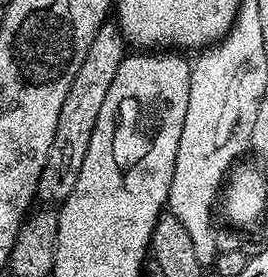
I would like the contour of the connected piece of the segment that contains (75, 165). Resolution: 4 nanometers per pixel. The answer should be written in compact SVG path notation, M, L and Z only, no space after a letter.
M116 22L102 23L95 33L95 41L91 41L91 49L87 49L83 65L79 65L79 73L75 73L75 81L71 81L71 89L67 89L63 109L59 109L55 137L51 141L51 149L47 149L43 173L39 173L37 193L42 200L63 201L71 189L75 189L75 181L79 181L79 173L83 169L83 157L87 157L87 145L91 145L91 133L95 133L95 121L99 121L99 109L103 109L103 97L107 97L107 89L111 89L111 81L115 81L115 72L126 54L127 44Z

